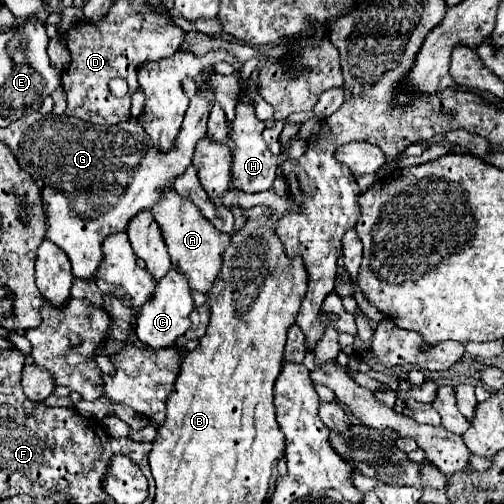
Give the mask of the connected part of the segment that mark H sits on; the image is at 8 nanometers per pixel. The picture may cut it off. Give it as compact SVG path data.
M252 59L248 63L244 63L240 77L242 77L242 95L240 101L236 105L236 119L232 121L232 139L236 143L236 153L232 153L232 177L236 181L236 189L244 191L244 193L258 193L258 191L268 191L272 187L272 181L276 177L276 165L282 163L282 157L276 157L270 153L268 145L262 139L262 131L264 131L264 121L260 121L254 113L254 103L248 101L248 83L250 83L250 75L258 65L258 59Z

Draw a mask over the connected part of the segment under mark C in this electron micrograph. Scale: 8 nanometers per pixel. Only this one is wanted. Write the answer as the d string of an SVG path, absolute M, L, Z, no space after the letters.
M174 267L156 283L156 289L152 297L142 305L138 321L136 321L136 335L140 341L144 341L152 349L162 349L170 347L176 343L180 335L184 335L190 327L190 313L194 309L194 301L190 295L188 281L180 271Z

